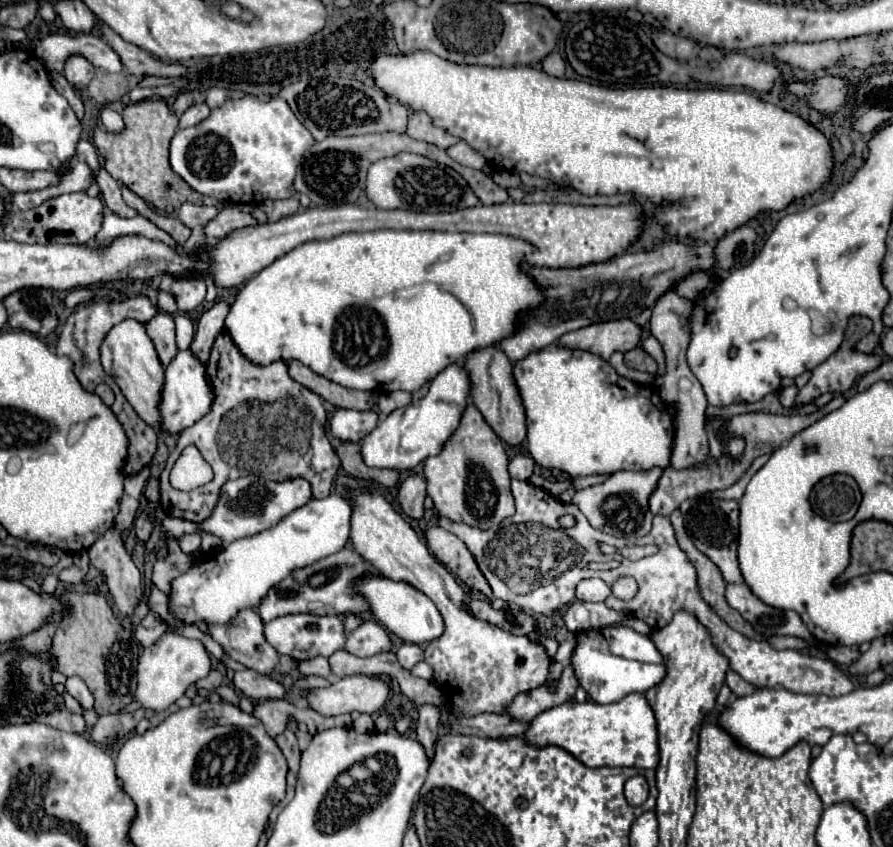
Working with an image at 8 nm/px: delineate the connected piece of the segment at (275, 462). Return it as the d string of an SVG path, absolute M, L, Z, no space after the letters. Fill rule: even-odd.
M227 332L219 334L219 340L215 340L213 348L211 348L211 358L207 362L207 380L211 384L213 390L213 404L211 410L199 420L195 422L191 428L183 430L179 434L177 446L175 450L169 454L167 466L161 472L161 508L167 516L175 516L175 518L187 518L191 522L203 522L215 508L217 498L219 498L219 490L227 480L237 480L243 474L253 474L253 476L261 476L265 480L275 480L275 482L285 482L291 478L305 478L313 488L315 488L315 498L327 498L331 494L331 486L333 480L339 474L339 458L335 456L335 450L329 444L329 438L325 436L325 408L323 408L323 400L313 394L311 390L307 390L305 386L301 386L299 382L295 382L289 374L287 374L287 364L285 362L273 362L269 366L257 366L253 362L249 362L239 348L233 344L233 340L229 338ZM219 370L219 382L213 382L213 372ZM195 444L201 452L201 456L209 462L209 466L215 472L215 478L201 486L195 488L191 492L179 492L173 490L167 474L173 466L173 462L177 460L177 454L189 446Z

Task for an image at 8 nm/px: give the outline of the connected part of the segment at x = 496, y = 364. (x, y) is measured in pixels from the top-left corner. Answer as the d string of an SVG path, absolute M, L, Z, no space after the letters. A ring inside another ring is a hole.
M497 344L479 348L479 350L469 352L463 358L463 368L469 374L473 404L481 410L481 414L485 416L485 420L491 424L491 428L495 430L495 434L501 440L505 440L511 446L519 446L527 436L525 408L521 402L521 396L519 396L519 388L513 378L513 364L509 362L507 354L501 352Z

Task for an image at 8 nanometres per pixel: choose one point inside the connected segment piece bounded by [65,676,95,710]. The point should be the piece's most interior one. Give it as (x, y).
(74, 685)

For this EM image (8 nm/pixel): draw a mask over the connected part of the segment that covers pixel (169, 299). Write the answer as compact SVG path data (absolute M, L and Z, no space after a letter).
M161 292L159 298L157 298L157 306L159 306L159 310L163 310L163 312L167 312L171 316L177 314L177 304L175 304L175 298L171 294Z

